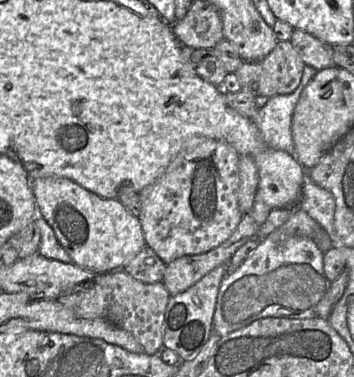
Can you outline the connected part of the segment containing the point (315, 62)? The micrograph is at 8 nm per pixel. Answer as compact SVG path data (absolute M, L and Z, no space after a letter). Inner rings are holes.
M294 29L290 43L305 65L309 65L317 71L335 66L333 46L322 42L313 35Z

